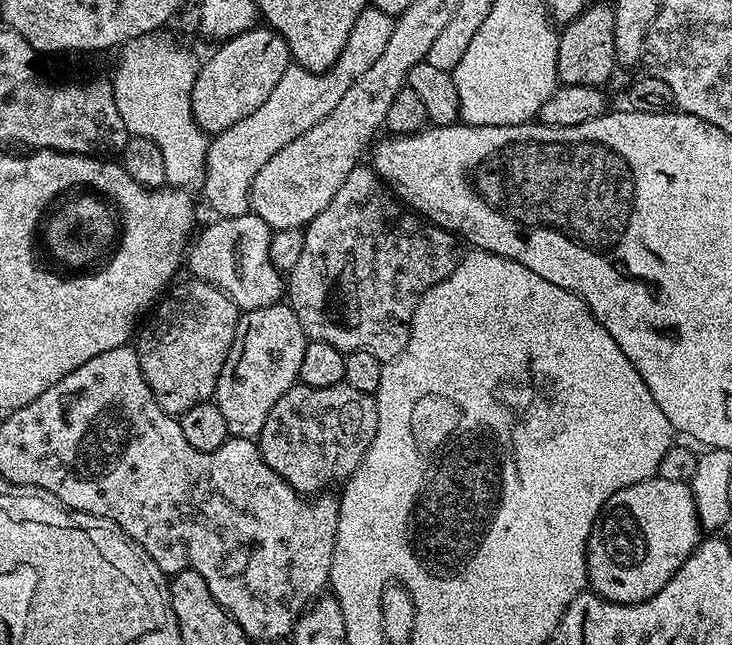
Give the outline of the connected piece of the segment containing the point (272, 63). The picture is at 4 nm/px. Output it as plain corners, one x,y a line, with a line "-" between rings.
255,26
232,36
217,48
220,49
208,61
199,65
192,94
194,122
205,134
226,130
234,122
242,122
246,114
254,114
270,98
270,90
278,86
278,78
282,78
292,60
284,39
267,26

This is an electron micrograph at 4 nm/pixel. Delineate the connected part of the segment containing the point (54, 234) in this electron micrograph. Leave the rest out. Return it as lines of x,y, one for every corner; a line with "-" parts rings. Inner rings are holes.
80,192
76,195
63,199
58,208
53,207
45,217
42,224
42,240
49,254
58,262
66,264
72,270
80,270
82,266
88,265
92,258
90,256
90,240
96,250
113,245
120,233
120,226
113,207
95,193

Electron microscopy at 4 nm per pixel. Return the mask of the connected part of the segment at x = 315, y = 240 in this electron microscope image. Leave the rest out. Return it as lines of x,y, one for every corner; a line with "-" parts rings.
371,166
350,170
350,178
330,198
330,206
306,225
303,234
302,255
286,276
286,303
298,314
302,330
309,340
330,342
345,354
366,350
381,362
397,360
406,350
420,299
456,269
462,255
456,249
457,237
405,207

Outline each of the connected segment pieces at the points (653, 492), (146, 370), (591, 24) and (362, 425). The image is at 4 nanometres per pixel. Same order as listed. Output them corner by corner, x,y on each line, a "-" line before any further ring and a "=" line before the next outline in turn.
657,475
634,486
618,490
604,503
588,539
588,582
591,591
615,604
638,604
654,598
670,578
690,558
702,539
702,525
695,498
688,484
670,482
=
192,278
189,281
189,284
177,283
155,305
152,321
138,332
142,374
158,406
177,418
190,410
190,406
209,403
215,397
218,378
222,366
226,366
241,314
227,292
204,280
=
594,2
578,18
563,25
559,33
556,79
560,84
599,88
607,85
612,71
617,71
617,68
614,50
614,7
611,3
=
298,382
274,402
274,410
270,410
266,417
266,426
262,426
258,443
266,466
270,466
270,470
274,470
274,474
283,478
295,492
312,498
331,489
328,488
331,484
343,485
355,474
370,450
370,442
374,442
377,430
378,406
373,393
354,390
354,386
346,383
315,388

